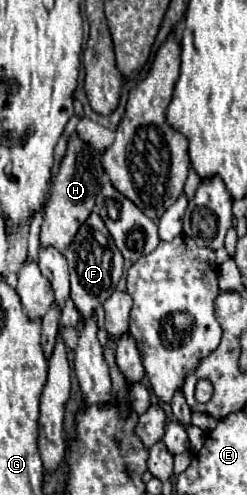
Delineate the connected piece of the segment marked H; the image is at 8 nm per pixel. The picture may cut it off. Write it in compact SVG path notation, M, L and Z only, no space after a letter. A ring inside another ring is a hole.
M74 135L68 143L68 151L66 151L66 157L62 159L60 171L52 183L52 197L48 199L48 205L44 209L44 223L40 231L40 245L44 249L54 247L58 251L64 251L72 243L76 231L92 213L96 195L100 193L100 187L102 187L100 185L102 175L104 171L100 165L100 153Z

